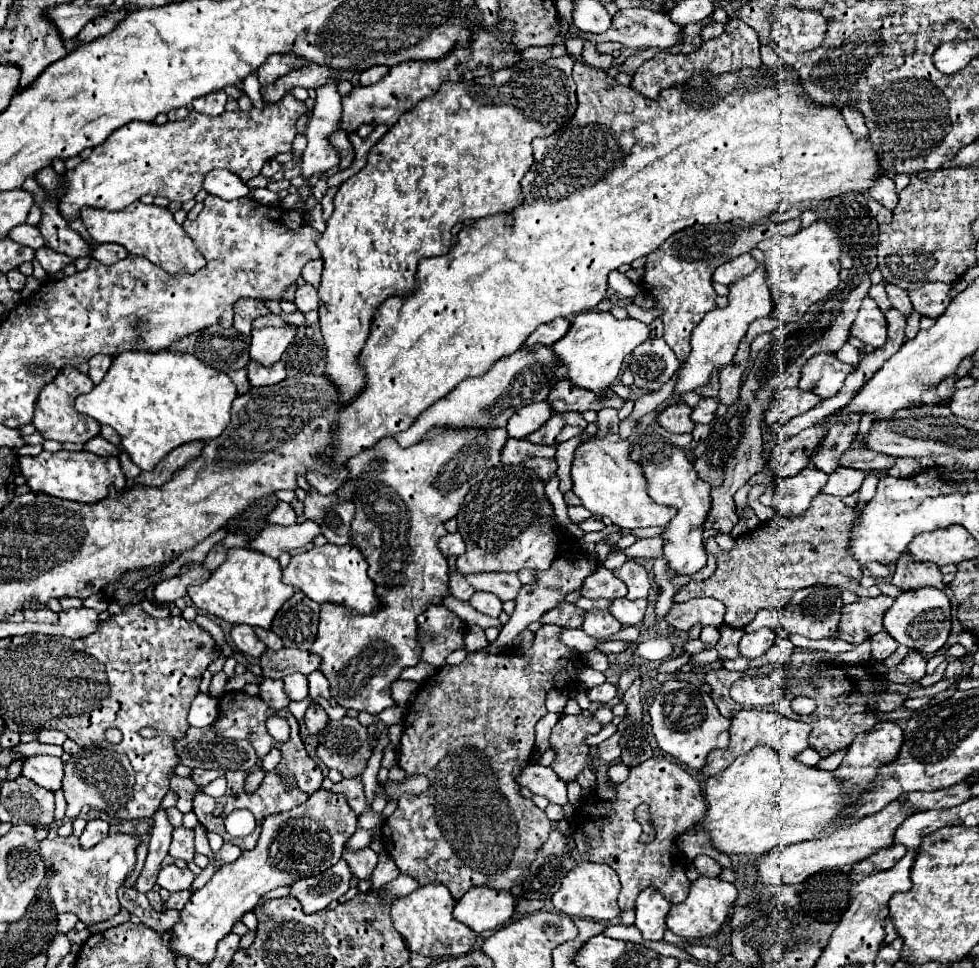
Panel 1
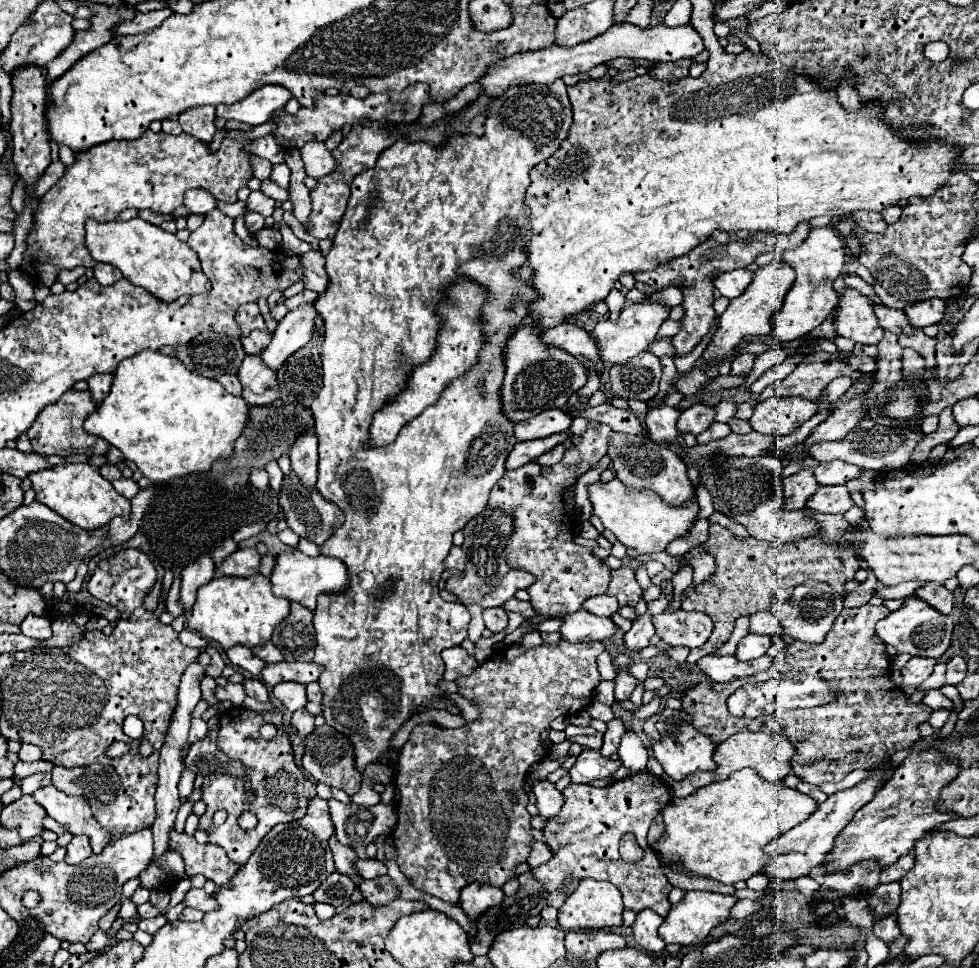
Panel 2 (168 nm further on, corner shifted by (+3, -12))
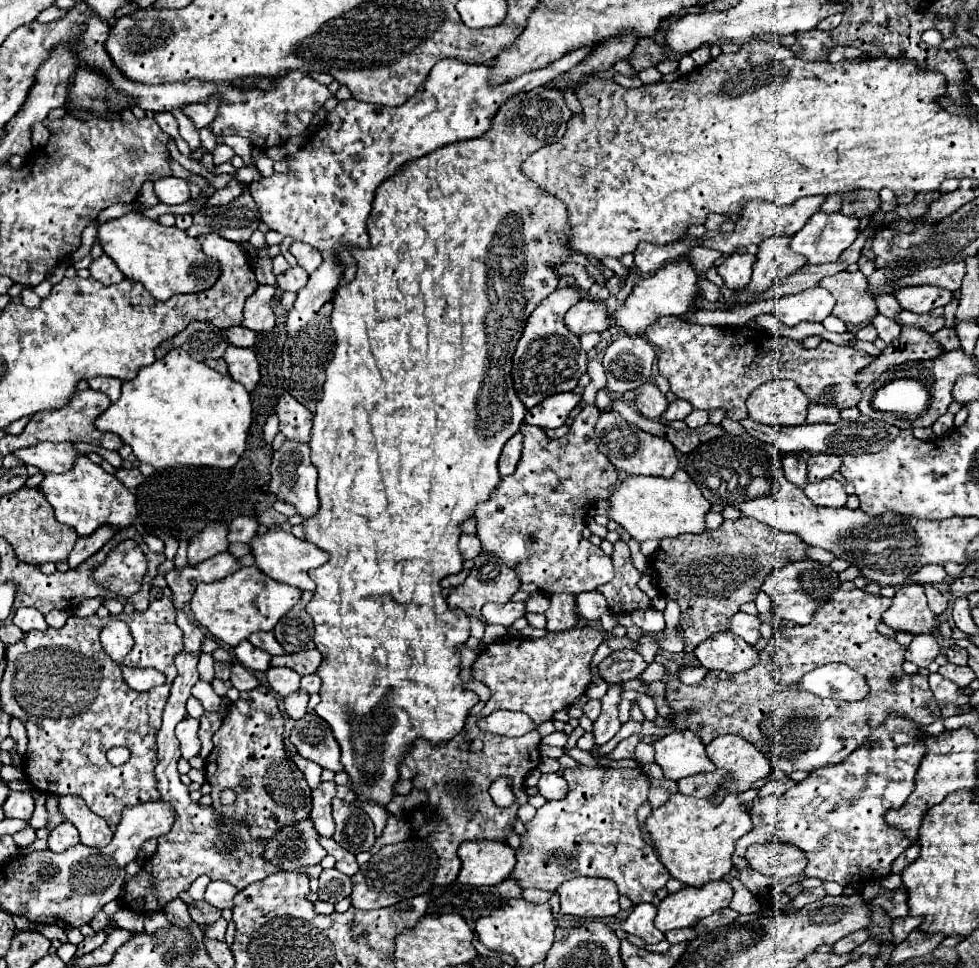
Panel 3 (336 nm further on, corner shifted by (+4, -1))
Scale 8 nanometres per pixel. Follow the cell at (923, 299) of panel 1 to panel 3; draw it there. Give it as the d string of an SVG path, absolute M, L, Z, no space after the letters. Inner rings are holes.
M921 285L903 287L899 293L895 293L895 297L903 309L923 315L923 313L929 313L937 307L947 305L951 301L953 293L941 287Z

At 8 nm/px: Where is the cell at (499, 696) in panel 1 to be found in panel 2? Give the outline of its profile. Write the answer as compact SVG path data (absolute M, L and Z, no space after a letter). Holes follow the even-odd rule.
M560 640L530 650L520 644L502 648L502 652L494 652L484 664L480 664L470 678L458 680L460 694L480 708L480 716L474 722L456 730L434 724L414 726L408 742L400 750L396 768L400 800L392 842L398 852L402 874L406 874L418 890L448 904L458 904L460 890L466 884L478 880L502 886L512 878L514 868L526 862L534 838L530 836L532 816L526 810L528 794L524 782L530 766L546 758L540 734L550 730L554 718L572 716L592 702L594 690L602 680L596 668L600 652L604 652L604 642L566 644ZM506 790L516 790L516 804L512 804Z

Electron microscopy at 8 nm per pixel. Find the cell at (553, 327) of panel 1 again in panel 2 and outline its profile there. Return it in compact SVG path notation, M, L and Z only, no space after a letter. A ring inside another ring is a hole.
M564 320L558 326L550 328L550 332L544 332L544 342L550 346L564 348L568 354L572 354L576 358L596 360L598 375L602 375L604 365L599 359L596 342L584 328L576 326L574 322Z

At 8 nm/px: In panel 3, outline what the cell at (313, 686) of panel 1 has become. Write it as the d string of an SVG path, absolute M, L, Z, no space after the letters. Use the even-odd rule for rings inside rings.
M317 673L301 677L301 689L305 689L307 693L319 693L319 687L321 687L321 679Z

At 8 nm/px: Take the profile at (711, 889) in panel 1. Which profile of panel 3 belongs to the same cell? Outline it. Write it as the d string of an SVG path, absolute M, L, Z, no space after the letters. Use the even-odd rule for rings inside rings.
M725 879L707 883L703 887L685 885L683 889L667 895L659 903L655 927L663 933L681 927L693 927L717 909L729 907L731 897L733 889Z

